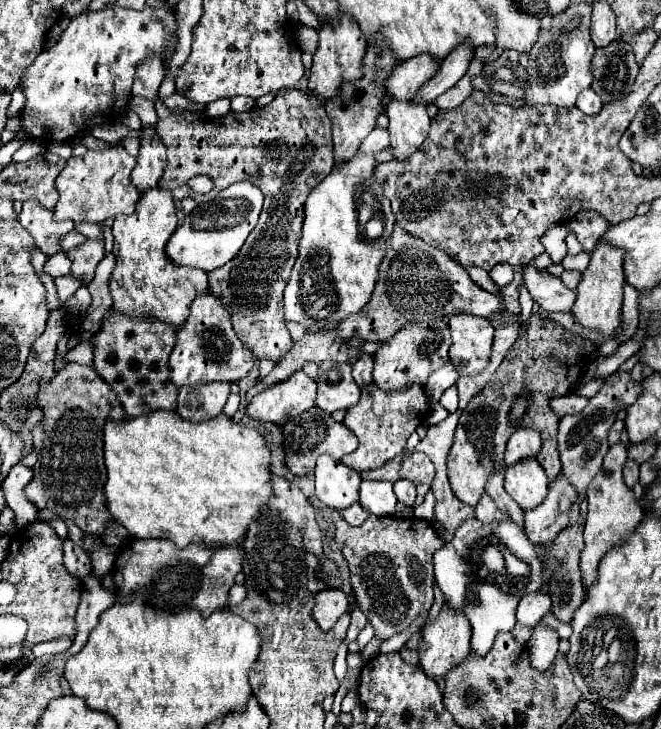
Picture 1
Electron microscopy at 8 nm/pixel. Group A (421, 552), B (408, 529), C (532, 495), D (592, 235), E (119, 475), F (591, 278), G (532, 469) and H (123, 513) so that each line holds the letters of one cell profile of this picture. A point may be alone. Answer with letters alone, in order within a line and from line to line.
A B
C G
D
E H
F

